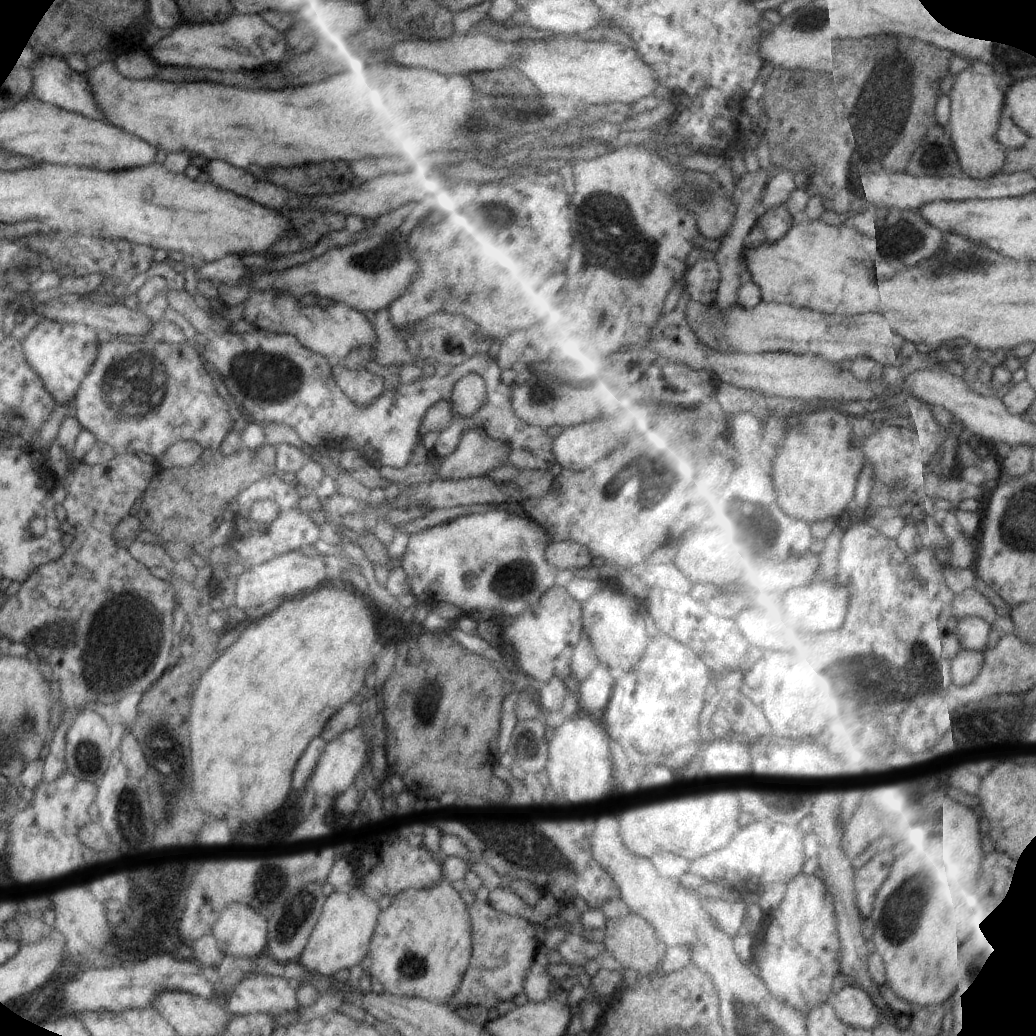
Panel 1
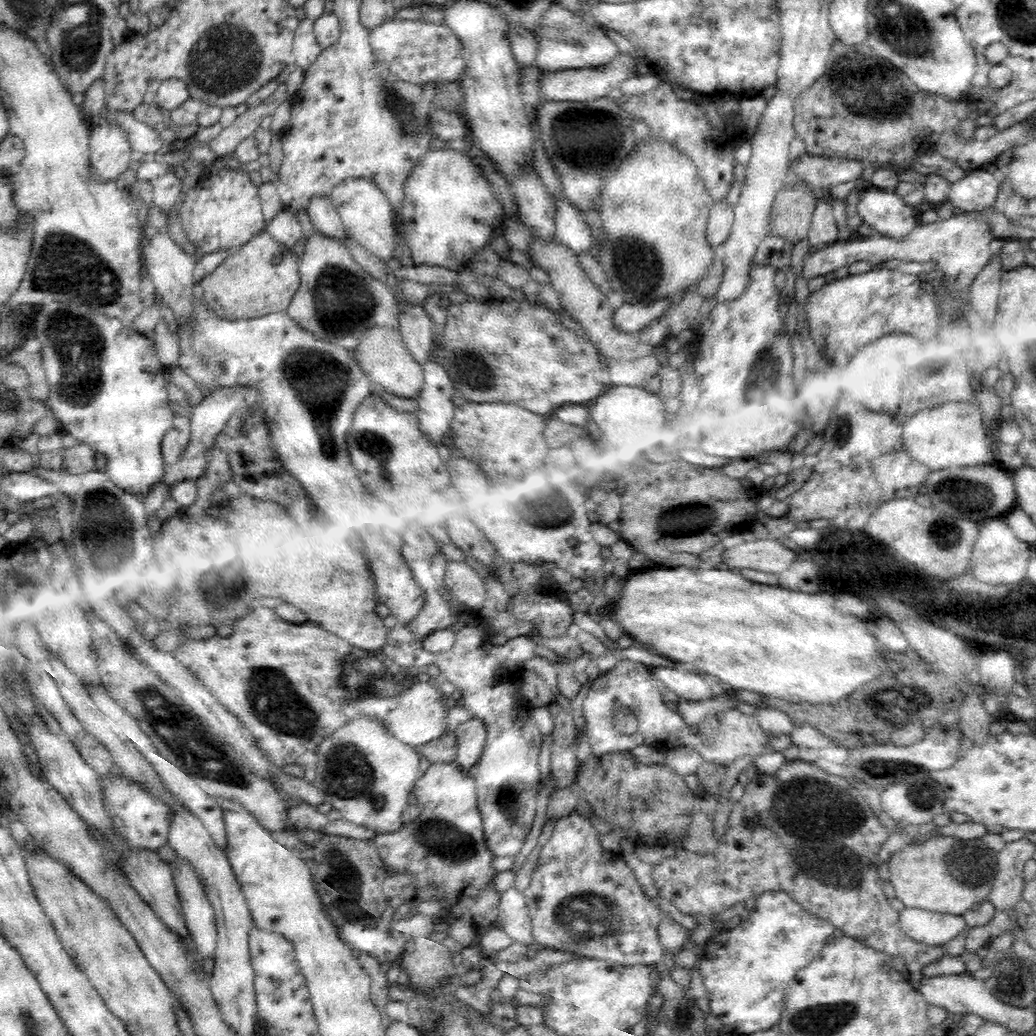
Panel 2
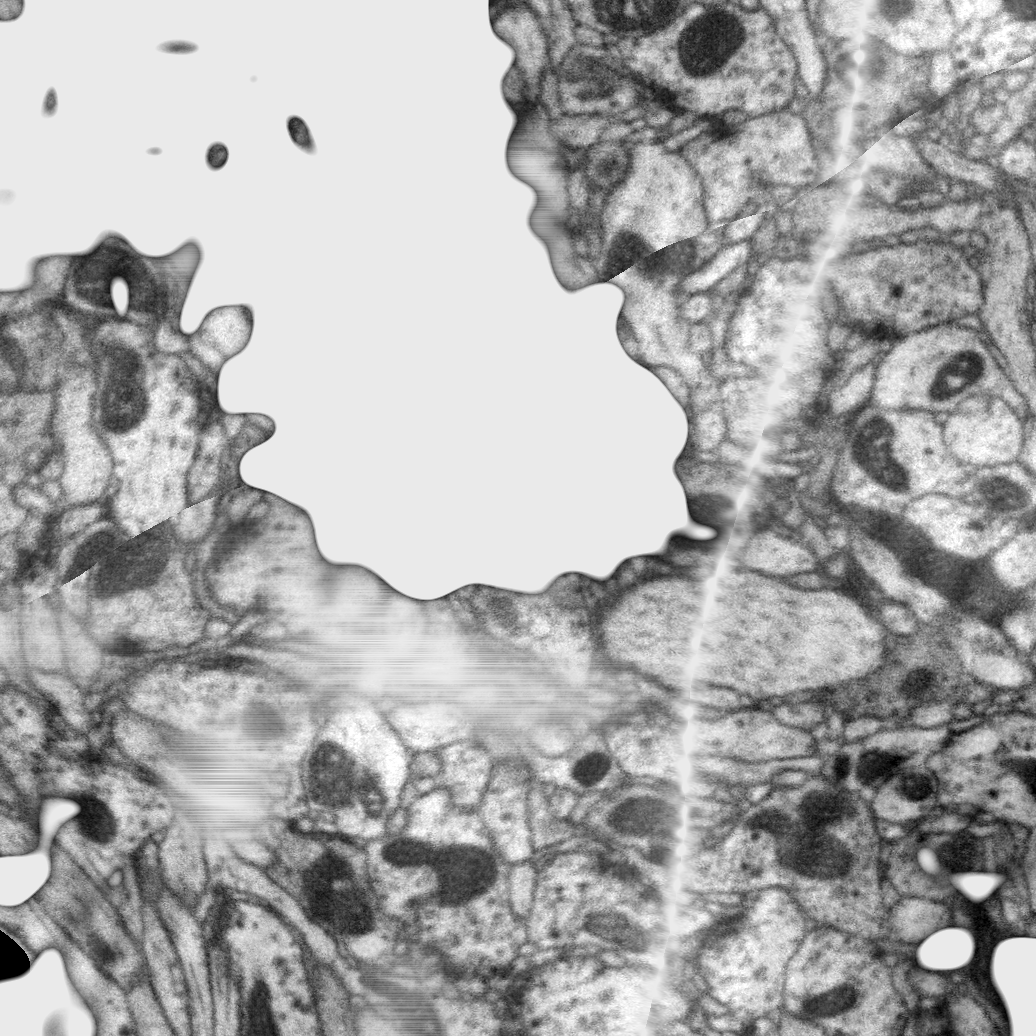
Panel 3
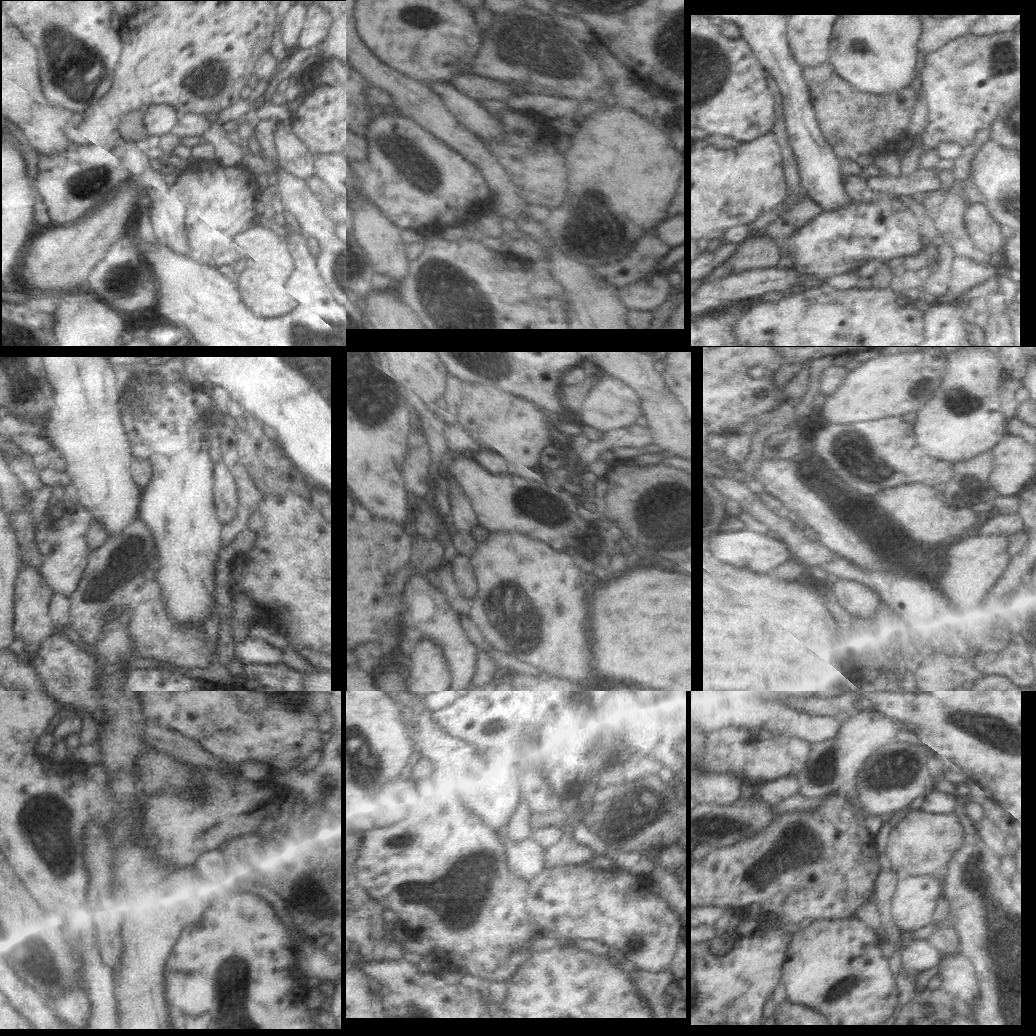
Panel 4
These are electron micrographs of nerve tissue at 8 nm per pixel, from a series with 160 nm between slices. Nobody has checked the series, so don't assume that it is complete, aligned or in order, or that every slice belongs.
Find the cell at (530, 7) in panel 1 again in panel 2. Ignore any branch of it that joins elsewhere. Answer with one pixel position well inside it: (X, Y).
(43, 684)

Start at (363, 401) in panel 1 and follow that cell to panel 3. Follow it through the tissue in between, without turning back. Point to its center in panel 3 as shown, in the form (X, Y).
(467, 769)

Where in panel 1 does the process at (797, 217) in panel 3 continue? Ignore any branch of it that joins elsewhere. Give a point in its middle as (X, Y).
(634, 944)

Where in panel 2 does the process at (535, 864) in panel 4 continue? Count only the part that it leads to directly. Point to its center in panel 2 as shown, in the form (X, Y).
(513, 919)

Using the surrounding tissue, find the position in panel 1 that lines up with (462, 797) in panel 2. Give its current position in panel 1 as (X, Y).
(310, 339)

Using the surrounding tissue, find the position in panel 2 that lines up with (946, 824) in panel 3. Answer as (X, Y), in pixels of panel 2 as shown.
(949, 832)

